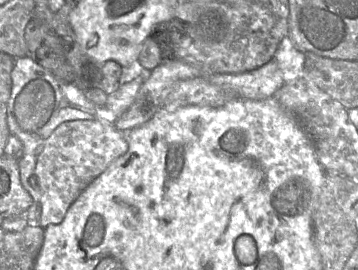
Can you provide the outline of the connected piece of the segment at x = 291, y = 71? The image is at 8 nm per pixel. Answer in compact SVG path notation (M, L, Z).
M277 19L274 35L281 39L281 42L271 60L274 60L282 71L284 85L294 83L304 77L306 54L297 49L289 38L287 19Z

